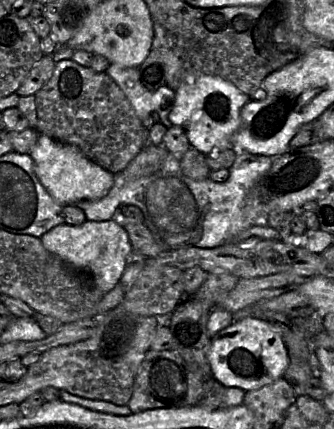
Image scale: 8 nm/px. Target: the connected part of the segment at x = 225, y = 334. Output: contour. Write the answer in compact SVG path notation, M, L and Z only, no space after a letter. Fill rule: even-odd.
M255 316L233 321L211 338L208 359L214 378L225 387L239 387L245 392L260 389L283 377L290 362L281 329Z

